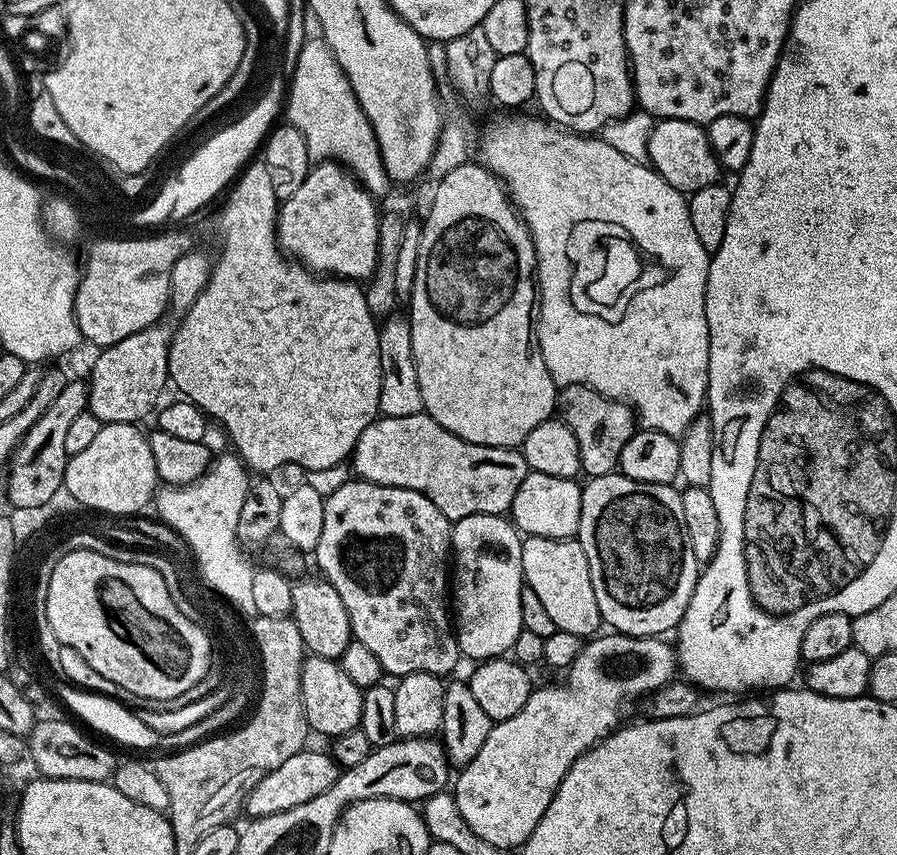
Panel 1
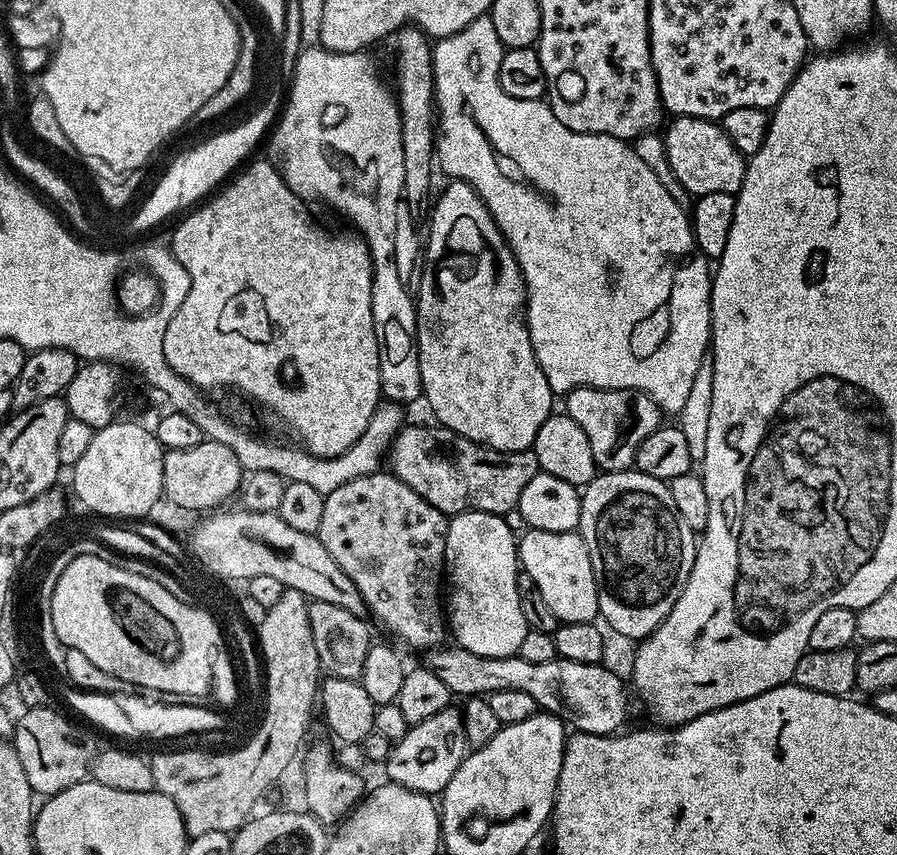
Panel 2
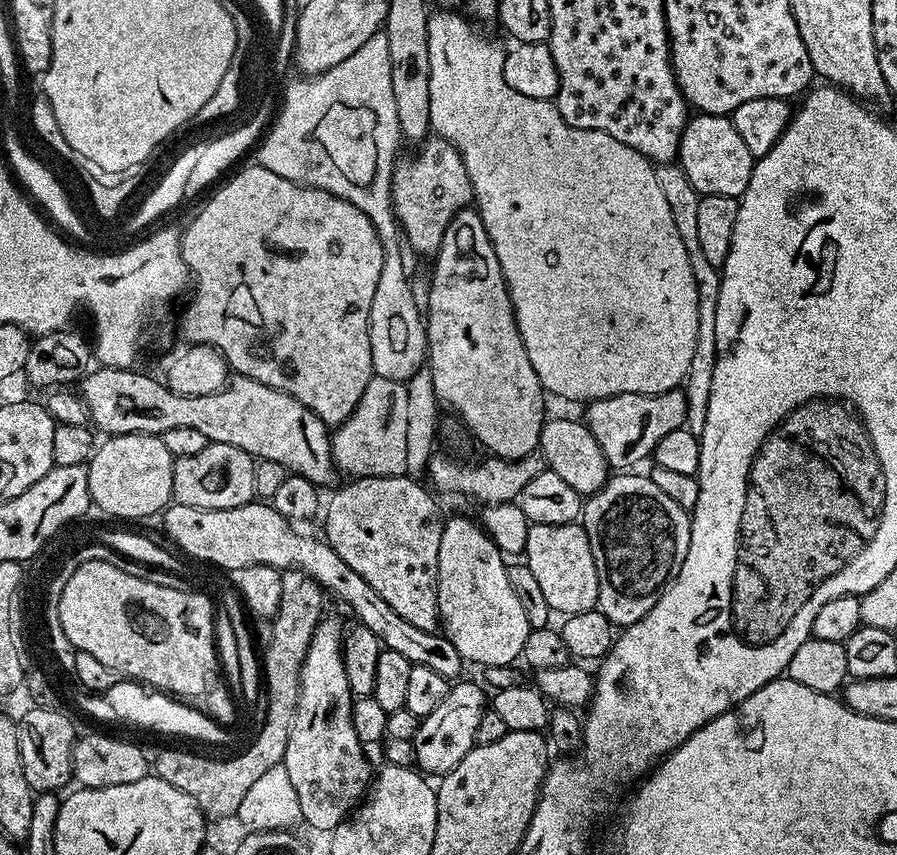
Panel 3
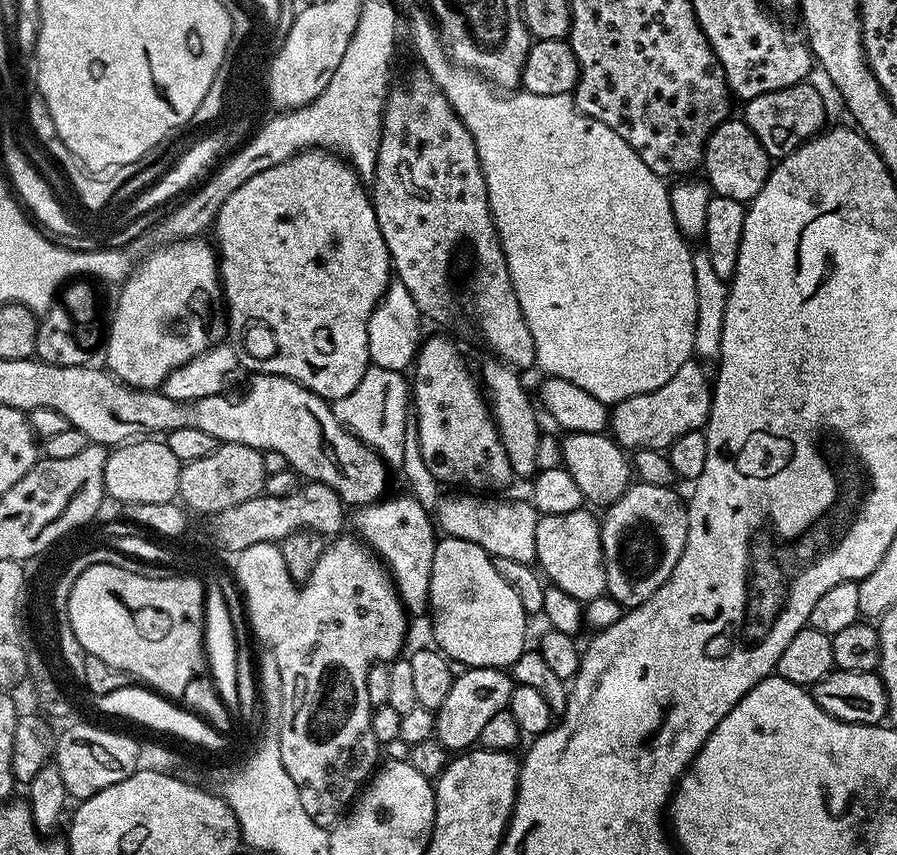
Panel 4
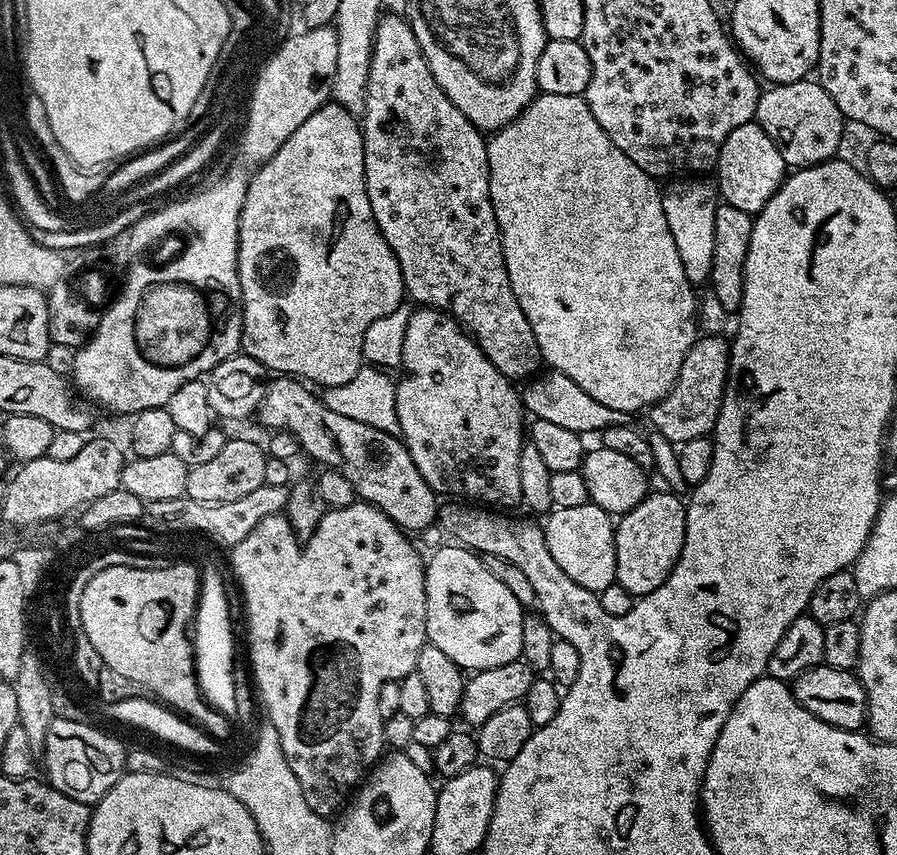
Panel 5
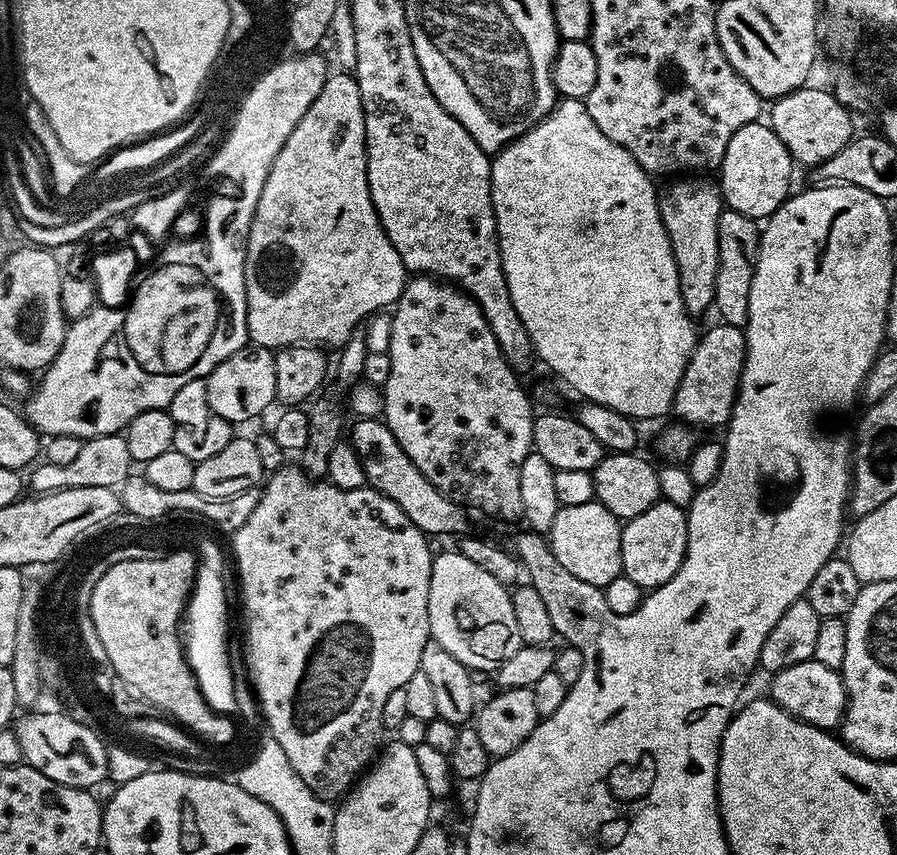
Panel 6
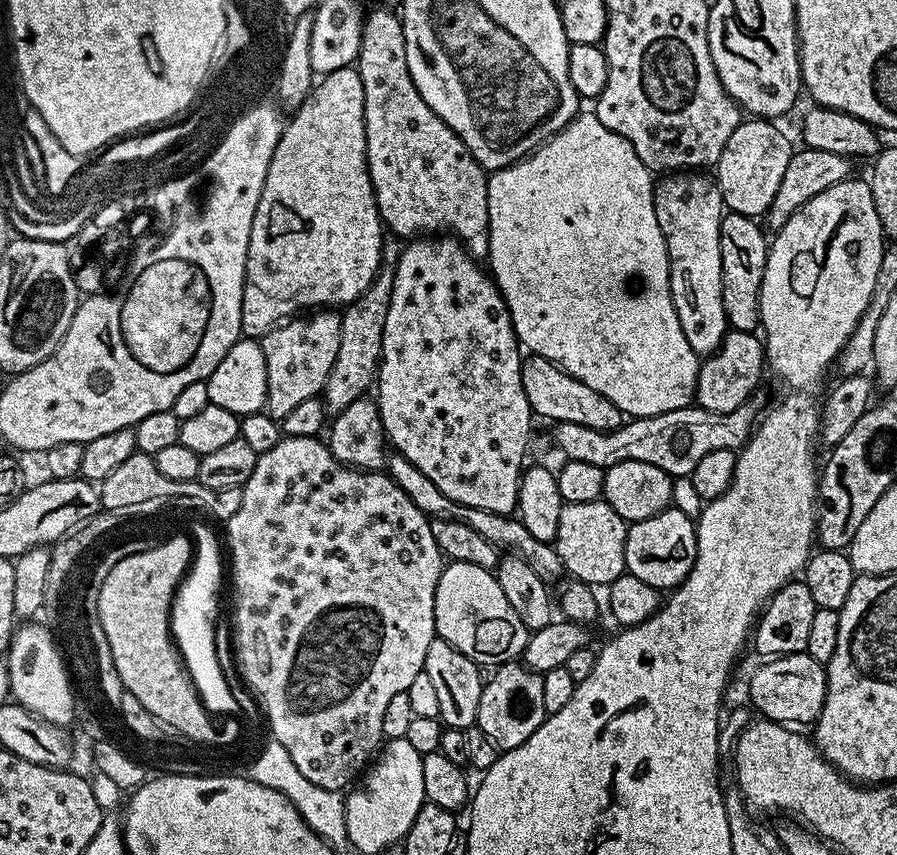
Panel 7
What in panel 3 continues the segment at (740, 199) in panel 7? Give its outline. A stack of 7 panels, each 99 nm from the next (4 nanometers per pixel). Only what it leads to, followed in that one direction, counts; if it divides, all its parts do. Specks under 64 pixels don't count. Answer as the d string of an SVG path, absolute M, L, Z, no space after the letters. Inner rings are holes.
M696 114L688 121L680 139L680 168L690 178L690 186L701 196L726 194L737 198L743 196L746 186L750 186L752 167L757 157L750 154L746 141L734 128L734 122L728 116L710 116Z

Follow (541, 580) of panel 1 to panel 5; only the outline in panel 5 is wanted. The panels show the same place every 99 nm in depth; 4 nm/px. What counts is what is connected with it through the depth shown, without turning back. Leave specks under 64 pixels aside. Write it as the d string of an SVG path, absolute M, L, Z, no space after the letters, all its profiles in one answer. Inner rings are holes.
M591 502L582 506L552 508L543 521L546 550L554 562L562 566L566 578L574 578L578 586L599 593L616 583L616 524L606 510Z

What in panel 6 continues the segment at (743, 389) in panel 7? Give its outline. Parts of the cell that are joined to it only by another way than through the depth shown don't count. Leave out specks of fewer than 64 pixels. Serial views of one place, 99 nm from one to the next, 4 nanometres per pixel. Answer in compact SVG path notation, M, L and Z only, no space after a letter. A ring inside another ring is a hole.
M716 322L713 328L703 329L694 350L686 362L682 382L674 394L672 412L677 421L691 424L697 429L716 428L727 425L736 401L736 391L740 385L742 366L746 358L746 338L744 328Z

